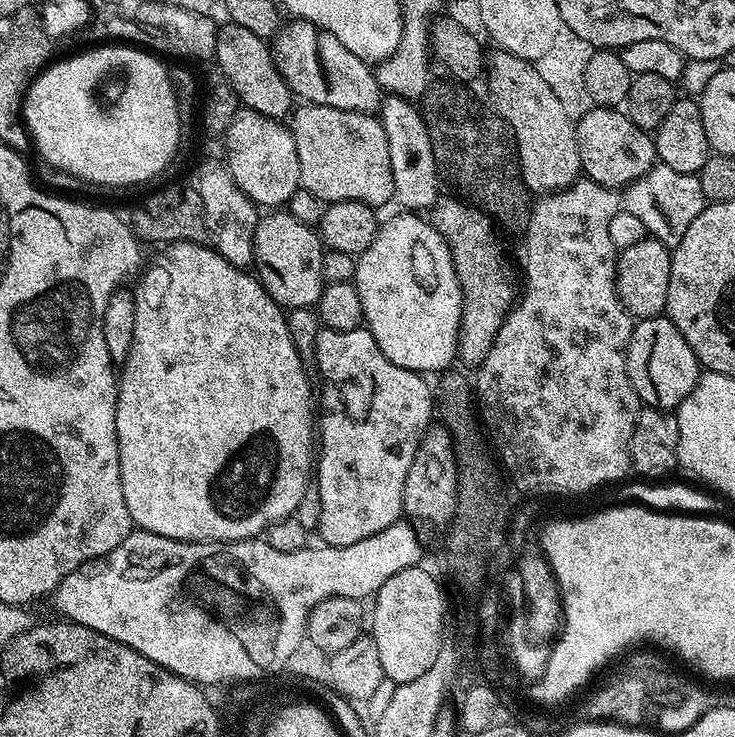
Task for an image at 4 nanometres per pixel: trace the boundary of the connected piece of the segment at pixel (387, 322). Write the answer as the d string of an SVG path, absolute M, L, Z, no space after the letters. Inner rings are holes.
M402 214L379 225L366 250L356 256L354 283L361 299L364 324L378 342L378 350L394 362L394 366L421 374L439 374L453 367L457 359L456 343L462 318L462 292L454 270L448 244L420 214Z

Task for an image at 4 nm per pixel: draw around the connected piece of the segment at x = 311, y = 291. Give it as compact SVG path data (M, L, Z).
M287 210L269 211L261 215L254 230L254 275L281 308L312 308L326 283L322 270L325 251L316 228L298 222Z

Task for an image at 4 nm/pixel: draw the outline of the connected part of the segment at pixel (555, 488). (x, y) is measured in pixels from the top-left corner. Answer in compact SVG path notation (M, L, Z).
M657 163L644 176L620 189L607 188L587 178L577 178L569 188L541 195L537 200L540 201L537 204L535 201L531 205L528 226L522 233L522 239L524 239L522 295L515 301L512 311L508 313L498 334L492 339L492 345L486 354L484 363L475 369L474 383L477 402L480 404L483 414L487 416L489 428L492 428L500 452L503 453L504 460L507 461L516 477L516 483L521 488L532 489L535 497L544 498L542 496L552 496L555 492L561 492L564 496L572 496L575 492L592 492L595 488L602 487L603 484L612 484L615 480L620 479L623 481L625 479L623 476L632 472L630 438L634 434L634 422L640 413L642 401L640 395L634 390L628 373L628 343L632 337L634 318L622 306L620 293L616 290L618 250L614 246L614 242L610 242L610 218L614 218L614 214L619 212L635 214L642 222L642 226L646 226L648 236L661 240L671 250L678 246L678 242L682 242L682 234L686 234L690 222L694 222L694 218L698 218L698 214L702 214L706 201L702 194L699 175L691 172L679 172L662 163Z

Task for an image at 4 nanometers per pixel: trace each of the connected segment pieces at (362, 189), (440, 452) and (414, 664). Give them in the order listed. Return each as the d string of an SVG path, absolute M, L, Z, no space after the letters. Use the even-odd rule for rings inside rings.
M304 102L291 113L290 127L298 150L300 187L310 190L325 205L362 202L377 206L393 199L389 143L375 115Z
M432 426L420 439L414 454L414 462L410 462L410 474L406 474L403 515L413 516L408 518L413 521L421 520L424 524L444 526L451 521L454 513L456 513L456 455L452 449L452 436L442 426Z
M424 566L398 570L398 574L394 574L394 578L386 578L386 582L382 582L382 586L376 591L374 603L376 605L370 608L370 634L378 646L378 659L382 661L382 670L384 671L385 677L397 685L405 684L406 682L412 681L413 678L419 678L422 674L426 674L426 670L430 670L430 666L434 666L434 662L440 657L442 651L440 639L446 636L446 630L444 634L444 592L440 589L439 582L424 569Z

